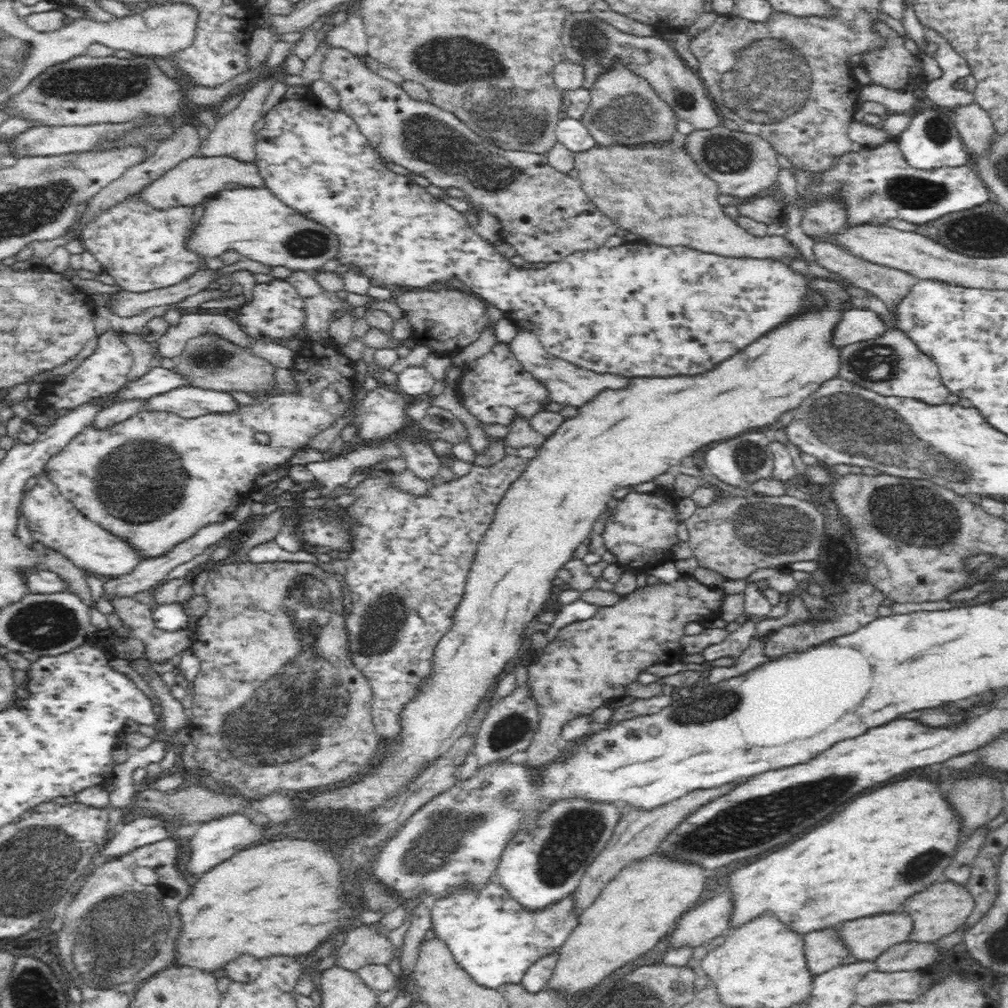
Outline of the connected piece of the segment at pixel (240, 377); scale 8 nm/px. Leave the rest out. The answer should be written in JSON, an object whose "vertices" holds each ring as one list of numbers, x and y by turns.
{"vertices":[[213,331,204,332,186,343,184,352,172,359,174,373,186,381,186,386,218,392,240,391,256,393,257,390,270,390,275,384,275,366,238,346,228,338,221,338]]}

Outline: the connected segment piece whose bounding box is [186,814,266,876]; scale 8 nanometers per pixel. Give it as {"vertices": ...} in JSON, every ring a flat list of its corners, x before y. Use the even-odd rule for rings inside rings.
{"vertices":[[230,814,222,818,215,818,212,822,199,827,194,835,190,836,190,858,186,864,186,872,200,876,214,868,217,864,232,858,236,852,250,847,253,842,259,841,265,836,266,830,262,825,254,823,250,818,238,814]]}

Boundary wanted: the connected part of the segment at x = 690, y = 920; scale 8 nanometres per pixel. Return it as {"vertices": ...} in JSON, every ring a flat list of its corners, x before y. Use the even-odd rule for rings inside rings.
{"vertices":[[726,892,695,905,679,918,672,930,670,946,707,946,712,938,725,935,730,910,730,896]]}

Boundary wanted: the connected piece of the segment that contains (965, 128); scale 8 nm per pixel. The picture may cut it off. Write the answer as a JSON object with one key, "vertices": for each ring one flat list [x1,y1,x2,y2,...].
{"vertices":[[975,102,952,109,951,115,966,150,971,155,984,154,996,133,991,115]]}

